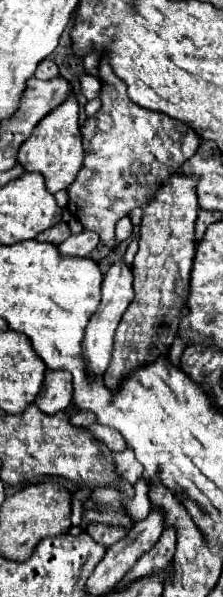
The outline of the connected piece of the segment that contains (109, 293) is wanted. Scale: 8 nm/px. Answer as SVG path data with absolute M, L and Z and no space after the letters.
M119 259L115 261L109 271L105 273L103 277L103 299L101 299L101 305L97 309L97 313L91 317L87 329L85 329L85 361L87 361L87 367L93 375L103 375L107 365L109 365L109 359L111 359L111 349L113 349L113 337L115 337L115 329L123 317L123 313L127 311L129 303L133 301L133 273L131 273L131 267Z

